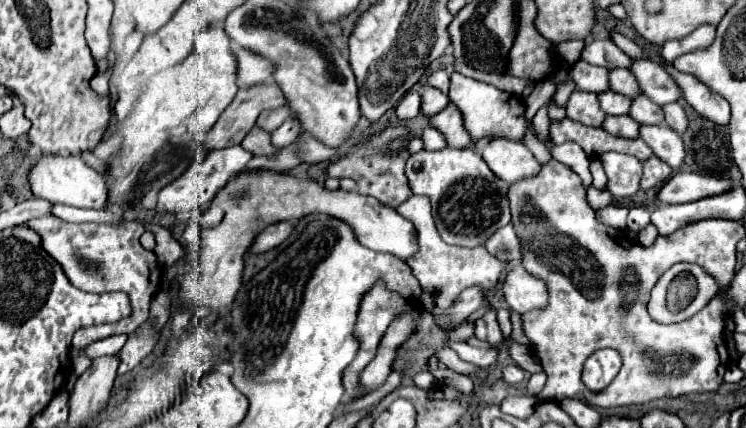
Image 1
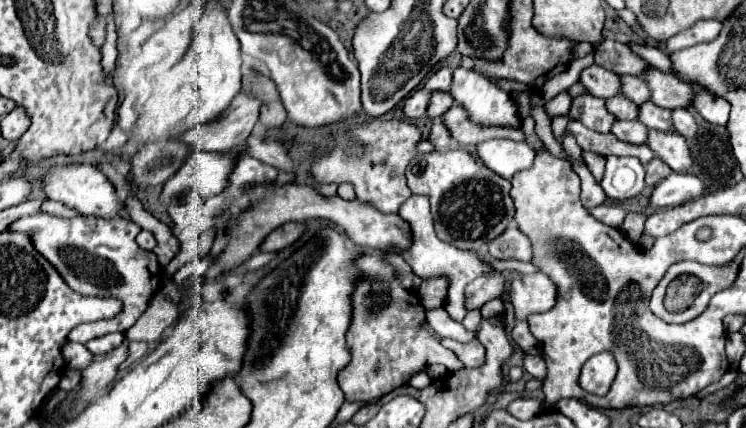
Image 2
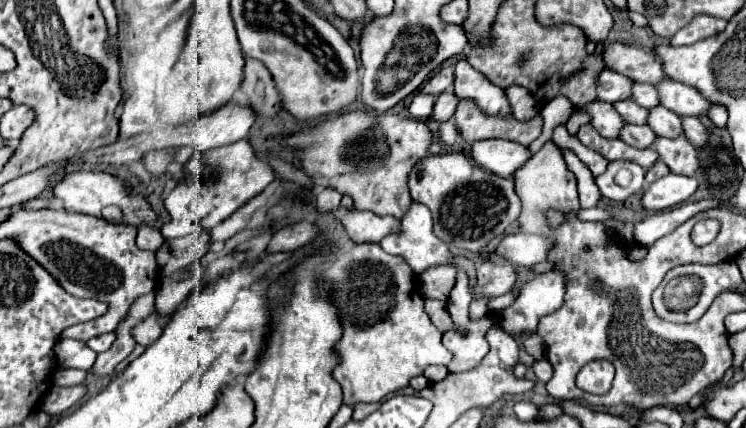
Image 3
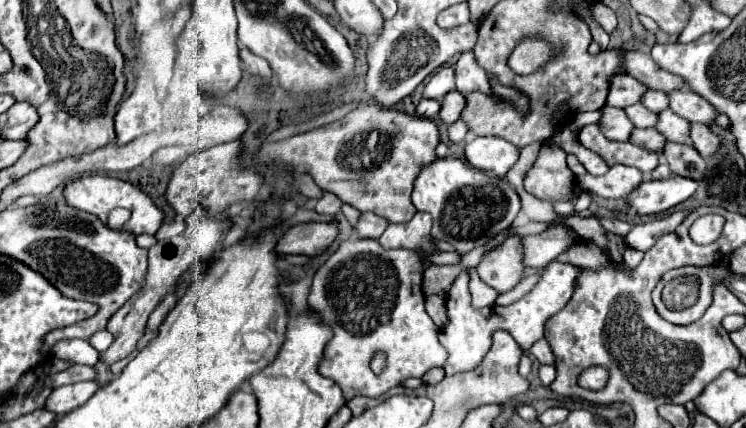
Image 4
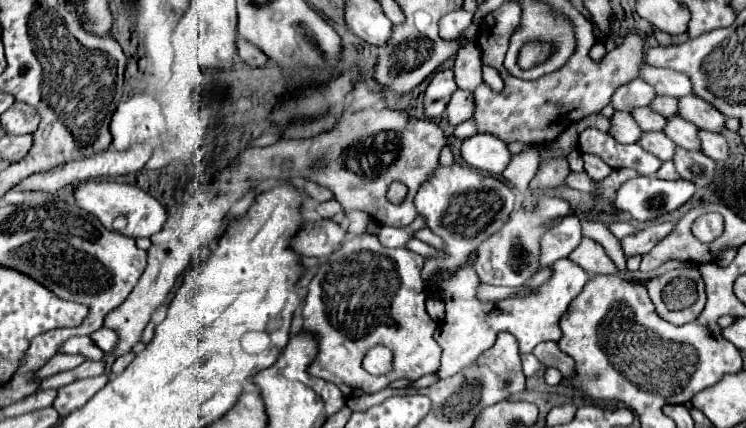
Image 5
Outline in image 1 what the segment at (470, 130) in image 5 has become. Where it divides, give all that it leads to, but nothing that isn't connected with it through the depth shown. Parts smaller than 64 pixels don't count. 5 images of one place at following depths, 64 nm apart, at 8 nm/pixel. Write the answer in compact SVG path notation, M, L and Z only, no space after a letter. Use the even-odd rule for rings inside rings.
M426 128L422 132L422 142L424 142L424 150L434 150L434 148L444 148L446 146L444 138L434 128Z

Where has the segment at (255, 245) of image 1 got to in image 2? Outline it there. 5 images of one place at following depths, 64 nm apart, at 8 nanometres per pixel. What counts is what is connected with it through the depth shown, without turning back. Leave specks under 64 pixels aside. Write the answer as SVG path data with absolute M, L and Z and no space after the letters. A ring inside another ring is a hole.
M300 222L282 224L266 236L266 240L260 244L260 252L278 252L278 250L290 246L292 242L296 242L302 232L304 232L304 224L300 224Z

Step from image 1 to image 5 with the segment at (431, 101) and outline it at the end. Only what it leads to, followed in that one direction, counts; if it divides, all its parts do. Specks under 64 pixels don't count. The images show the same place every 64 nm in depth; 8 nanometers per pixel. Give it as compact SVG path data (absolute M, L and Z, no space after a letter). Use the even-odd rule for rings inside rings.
M456 90L444 110L444 118L456 126L464 120L468 120L472 116L472 108L474 108L474 100L472 100L472 92L464 92L464 90Z

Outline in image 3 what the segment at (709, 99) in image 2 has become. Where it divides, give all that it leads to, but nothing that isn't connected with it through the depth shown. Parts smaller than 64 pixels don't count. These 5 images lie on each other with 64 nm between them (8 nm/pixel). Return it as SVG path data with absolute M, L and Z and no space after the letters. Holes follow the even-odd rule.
M710 104L712 108L706 112L706 116L712 120L714 126L720 126L724 128L726 126L726 120L728 120L728 112L726 112L726 106L718 106L718 104Z

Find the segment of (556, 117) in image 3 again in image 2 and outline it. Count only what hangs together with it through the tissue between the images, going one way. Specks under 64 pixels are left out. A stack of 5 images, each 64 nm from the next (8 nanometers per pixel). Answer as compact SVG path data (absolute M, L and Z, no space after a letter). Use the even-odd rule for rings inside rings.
M568 90L560 92L556 98L552 98L544 108L548 112L548 116L556 116L556 114L568 114L568 108L570 108L570 102L572 102L572 96Z

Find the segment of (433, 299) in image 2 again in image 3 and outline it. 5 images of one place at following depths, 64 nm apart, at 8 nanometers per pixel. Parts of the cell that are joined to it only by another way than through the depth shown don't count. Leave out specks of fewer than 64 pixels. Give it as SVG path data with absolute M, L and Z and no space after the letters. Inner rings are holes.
M438 266L430 268L428 272L418 276L418 288L424 298L434 298L440 302L448 300L448 292L452 290L456 278L456 268L452 266Z

